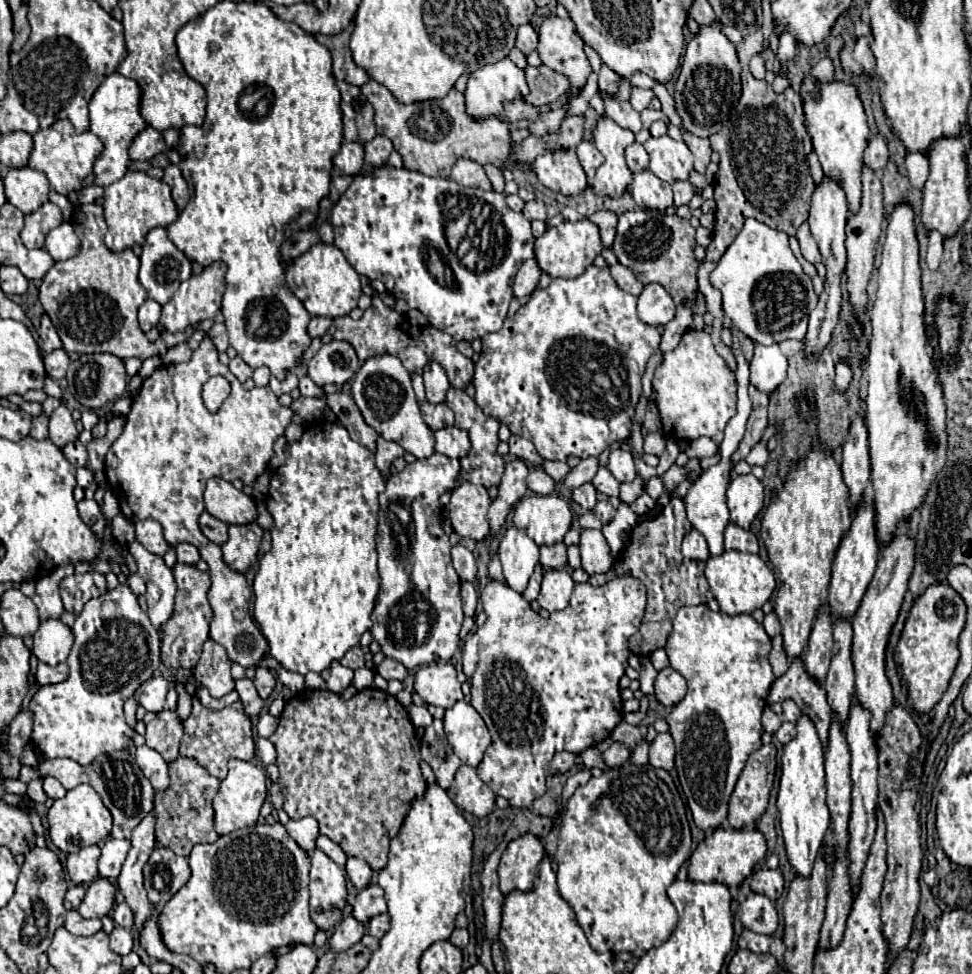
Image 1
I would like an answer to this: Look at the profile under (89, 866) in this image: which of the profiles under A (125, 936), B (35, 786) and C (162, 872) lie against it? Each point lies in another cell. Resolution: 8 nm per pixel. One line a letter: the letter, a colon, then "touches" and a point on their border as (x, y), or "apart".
A: apart
B: apart
C: apart

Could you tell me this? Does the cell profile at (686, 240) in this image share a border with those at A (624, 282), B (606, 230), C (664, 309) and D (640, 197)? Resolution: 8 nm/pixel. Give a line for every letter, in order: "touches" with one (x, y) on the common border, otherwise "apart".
A: touches (632, 272)
B: touches (615, 231)
C: touches (665, 290)
D: touches (653, 210)

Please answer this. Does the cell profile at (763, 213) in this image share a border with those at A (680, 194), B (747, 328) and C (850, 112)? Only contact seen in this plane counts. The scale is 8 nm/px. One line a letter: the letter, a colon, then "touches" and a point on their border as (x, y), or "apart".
A: apart
B: touches (741, 229)
C: touches (802, 105)

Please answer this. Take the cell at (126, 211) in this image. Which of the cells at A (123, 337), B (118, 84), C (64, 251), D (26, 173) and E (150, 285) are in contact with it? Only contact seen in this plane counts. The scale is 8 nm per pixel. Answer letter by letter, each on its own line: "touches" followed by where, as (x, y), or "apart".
A: touches (104, 235)
B: touches (116, 180)
C: apart
D: apart
E: touches (149, 231)

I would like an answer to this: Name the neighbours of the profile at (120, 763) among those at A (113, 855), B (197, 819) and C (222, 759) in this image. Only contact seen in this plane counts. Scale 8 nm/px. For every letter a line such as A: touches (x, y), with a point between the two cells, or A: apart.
A: touches (119, 838)
B: touches (153, 799)
C: apart

